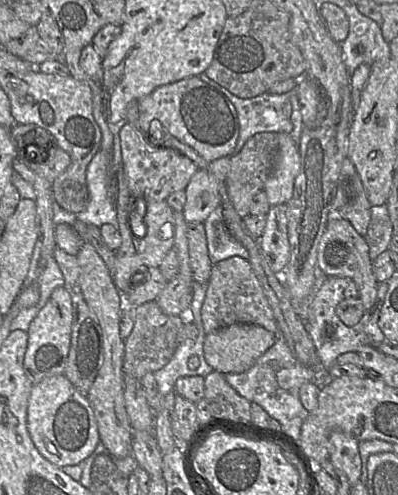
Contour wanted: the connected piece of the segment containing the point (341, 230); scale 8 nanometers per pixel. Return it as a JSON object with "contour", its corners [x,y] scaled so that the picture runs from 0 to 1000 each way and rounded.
{"contour":[[[847,442],[824,448],[799,497],[796,531],[802,543],[822,560],[879,562],[894,574],[902,604],[922,628],[930,628],[945,616],[952,570],[937,552],[927,499],[917,479],[907,477],[874,444]]]}

